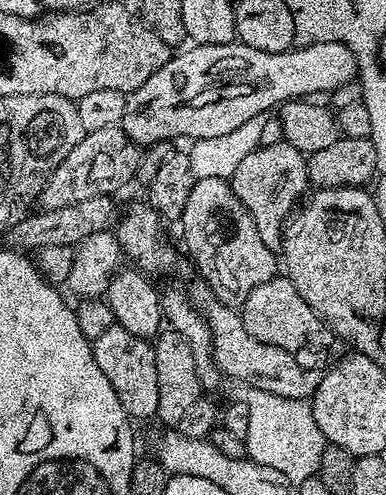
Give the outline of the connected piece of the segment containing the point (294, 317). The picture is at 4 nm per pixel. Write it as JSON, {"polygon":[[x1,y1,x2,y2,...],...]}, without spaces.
{"polygon":[[277,274,270,282,262,282,262,286,254,286,250,294,246,294,244,303,239,305,240,321,246,326,246,334,258,338,266,346,278,346,282,350,293,354,299,353,299,348,324,348,333,343,332,332,320,315,294,290,287,275]]}

